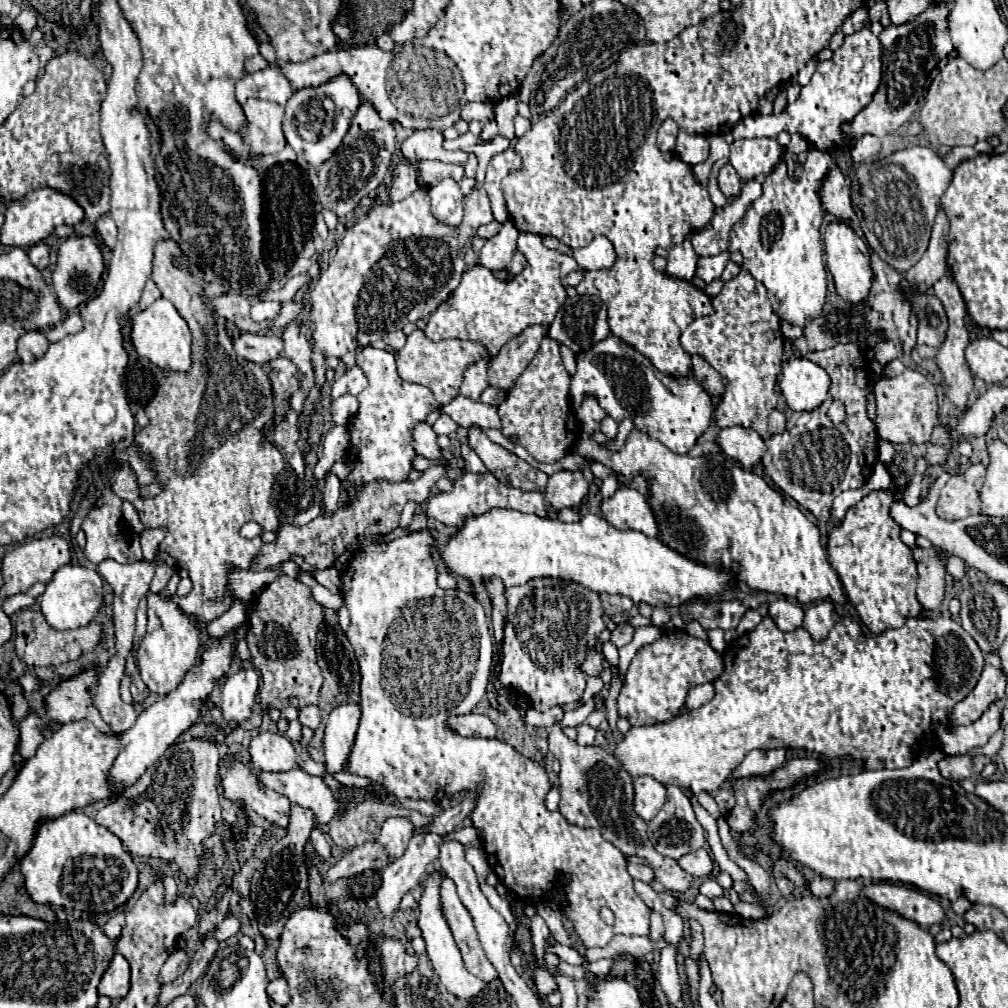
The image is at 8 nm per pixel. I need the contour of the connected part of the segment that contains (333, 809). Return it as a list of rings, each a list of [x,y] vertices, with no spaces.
[[[298,766],[288,772],[260,772],[260,780],[268,788],[286,796],[292,804],[312,810],[320,826],[330,824],[354,802],[352,796],[334,792],[320,776],[310,776]]]

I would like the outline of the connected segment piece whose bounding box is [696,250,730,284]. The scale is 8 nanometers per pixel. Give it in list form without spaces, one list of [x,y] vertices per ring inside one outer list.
[[[722,252],[718,256],[708,256],[708,258],[700,258],[698,260],[698,268],[696,268],[696,276],[702,278],[706,284],[710,284],[712,280],[718,280],[728,264],[730,252]]]

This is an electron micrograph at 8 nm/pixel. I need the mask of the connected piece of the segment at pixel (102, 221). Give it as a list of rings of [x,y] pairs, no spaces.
[[[110,216],[98,218],[96,220],[96,230],[98,230],[102,242],[112,250],[114,244],[116,244],[116,224],[114,224],[114,220]]]

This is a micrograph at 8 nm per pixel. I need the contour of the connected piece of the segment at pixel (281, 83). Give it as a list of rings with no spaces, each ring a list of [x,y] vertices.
[[[276,66],[244,74],[242,80],[236,82],[236,100],[240,104],[244,104],[248,98],[262,98],[284,106],[292,92],[294,90],[290,88],[290,82],[280,74]]]

